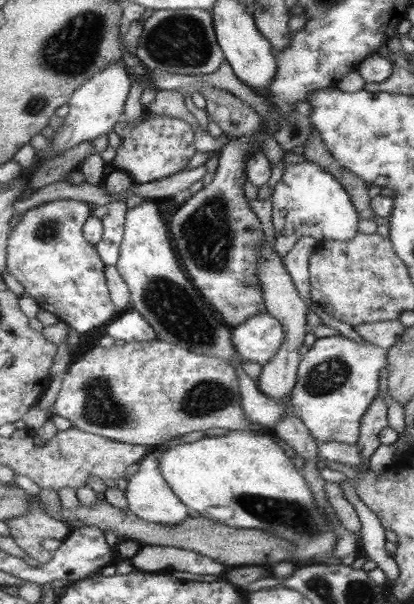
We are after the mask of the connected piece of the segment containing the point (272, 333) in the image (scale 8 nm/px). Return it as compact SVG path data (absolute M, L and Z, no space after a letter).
M266 311L246 319L233 328L233 348L242 361L262 365L276 354L284 331L280 323Z

